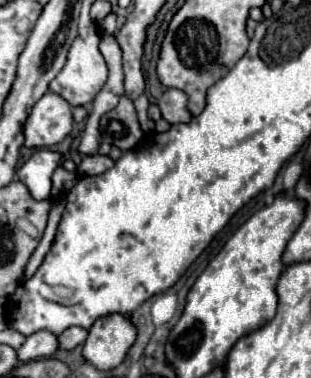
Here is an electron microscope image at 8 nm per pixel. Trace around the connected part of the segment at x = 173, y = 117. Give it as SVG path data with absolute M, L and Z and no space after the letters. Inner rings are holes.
M167 89L157 105L167 123L185 123L191 119L191 113L187 111L187 95L181 89Z

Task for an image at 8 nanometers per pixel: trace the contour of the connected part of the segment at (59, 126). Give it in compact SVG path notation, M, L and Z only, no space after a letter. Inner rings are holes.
M45 93L25 123L27 147L51 147L61 143L73 129L71 105L57 93Z

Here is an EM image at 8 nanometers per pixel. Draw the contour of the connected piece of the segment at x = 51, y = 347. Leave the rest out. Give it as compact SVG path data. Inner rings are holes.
M39 331L27 337L27 341L17 349L17 355L21 361L33 361L51 357L57 349L59 349L57 335L53 335L51 331Z

